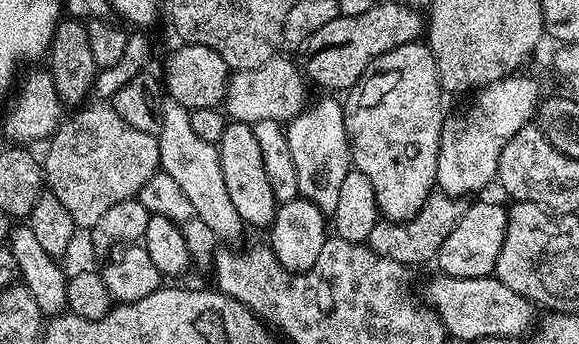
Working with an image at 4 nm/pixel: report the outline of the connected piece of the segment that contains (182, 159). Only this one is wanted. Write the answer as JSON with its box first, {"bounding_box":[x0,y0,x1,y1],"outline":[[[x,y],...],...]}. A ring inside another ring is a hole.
{"bounding_box":[158,96,246,243],"outline":[[[165,96],[160,103],[162,127],[158,134],[160,143],[160,169],[170,175],[182,187],[186,199],[194,203],[198,215],[210,231],[214,231],[217,238],[224,243],[236,243],[236,240],[246,232],[242,215],[238,215],[230,194],[226,192],[226,179],[222,179],[222,163],[220,151],[216,145],[206,143],[190,127],[190,111],[178,103],[178,99]]]}

